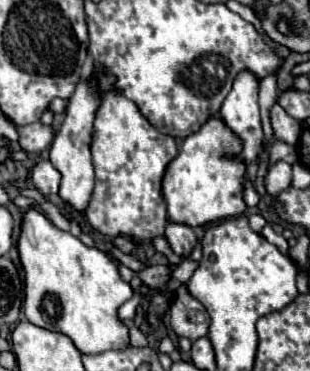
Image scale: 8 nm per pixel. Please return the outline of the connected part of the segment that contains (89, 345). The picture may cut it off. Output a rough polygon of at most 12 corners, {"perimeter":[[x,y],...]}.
{"perimeter":[[37,207],[17,249],[31,323],[81,353],[129,347],[103,251]]}

